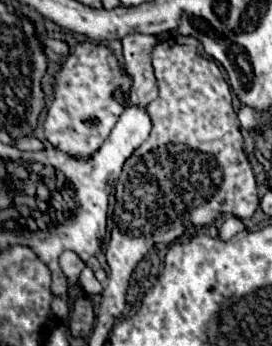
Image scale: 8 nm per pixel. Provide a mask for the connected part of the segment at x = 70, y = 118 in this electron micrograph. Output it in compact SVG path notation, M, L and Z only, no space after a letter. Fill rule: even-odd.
M77 43L75 49L71 49L67 61L61 65L59 73L57 73L57 81L55 81L55 97L47 109L47 119L45 119L45 137L65 155L73 157L73 159L87 159L91 157L107 139L107 135L111 133L113 125L117 123L119 115L125 109L125 101L129 99L129 89L131 89L131 77L127 77L127 73L121 69L117 57L105 47L105 45L97 45L97 43ZM121 91L121 99L115 97L115 93Z

